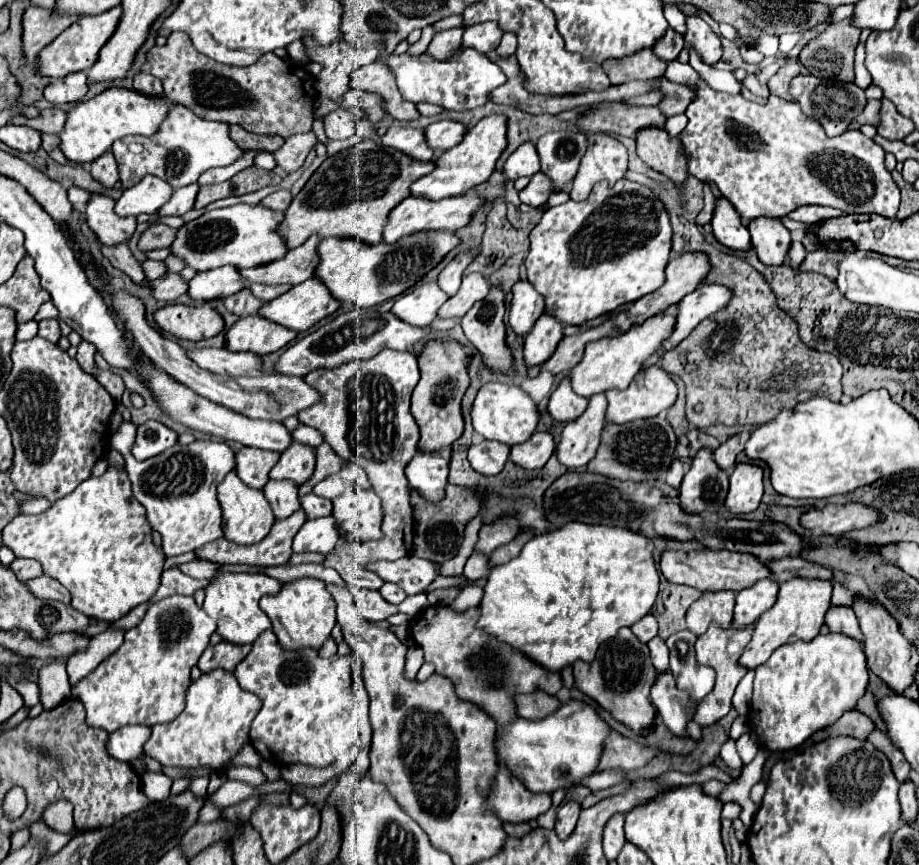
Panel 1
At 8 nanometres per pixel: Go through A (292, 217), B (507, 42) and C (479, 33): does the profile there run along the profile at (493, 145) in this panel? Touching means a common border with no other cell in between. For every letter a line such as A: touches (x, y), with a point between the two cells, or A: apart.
A: touches (422, 176)
B: apart
C: apart

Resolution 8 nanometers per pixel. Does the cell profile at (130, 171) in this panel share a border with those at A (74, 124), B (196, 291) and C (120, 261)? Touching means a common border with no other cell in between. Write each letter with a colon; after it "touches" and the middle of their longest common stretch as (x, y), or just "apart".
A: touches (143, 134)
B: apart
C: apart

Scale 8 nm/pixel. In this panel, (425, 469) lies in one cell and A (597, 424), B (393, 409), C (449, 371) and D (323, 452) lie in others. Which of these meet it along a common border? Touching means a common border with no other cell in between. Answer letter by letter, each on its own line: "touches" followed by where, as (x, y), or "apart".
A: apart
B: touches (405, 474)
C: touches (432, 452)
D: apart

